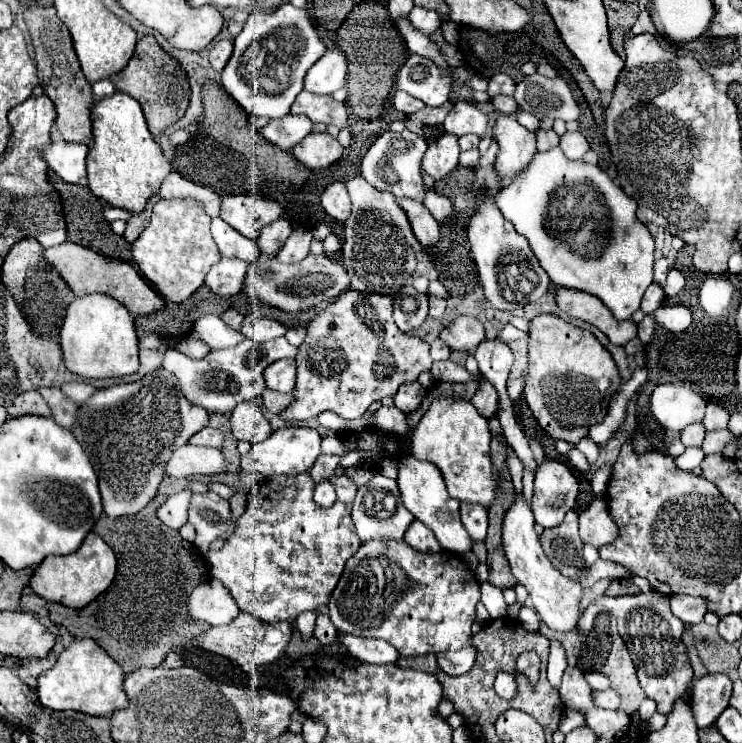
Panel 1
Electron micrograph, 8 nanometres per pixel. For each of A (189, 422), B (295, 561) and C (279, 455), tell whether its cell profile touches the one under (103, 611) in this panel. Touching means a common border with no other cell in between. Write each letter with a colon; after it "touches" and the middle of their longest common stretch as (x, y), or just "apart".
A: touches (123, 515)
B: touches (207, 564)
C: apart

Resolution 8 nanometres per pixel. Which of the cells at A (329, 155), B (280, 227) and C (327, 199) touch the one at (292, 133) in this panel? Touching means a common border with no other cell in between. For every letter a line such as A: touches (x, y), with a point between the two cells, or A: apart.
A: touches (300, 141)
B: apart
C: apart

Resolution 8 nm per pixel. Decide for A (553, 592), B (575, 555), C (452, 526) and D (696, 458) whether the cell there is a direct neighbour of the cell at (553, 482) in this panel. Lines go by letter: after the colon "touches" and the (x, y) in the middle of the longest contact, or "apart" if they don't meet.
A: touches (533, 514)
B: touches (561, 523)
C: apart
D: apart

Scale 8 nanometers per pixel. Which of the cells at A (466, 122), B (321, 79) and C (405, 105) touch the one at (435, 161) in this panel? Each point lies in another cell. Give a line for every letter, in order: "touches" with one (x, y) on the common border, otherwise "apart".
A: touches (451, 133)
B: apart
C: apart

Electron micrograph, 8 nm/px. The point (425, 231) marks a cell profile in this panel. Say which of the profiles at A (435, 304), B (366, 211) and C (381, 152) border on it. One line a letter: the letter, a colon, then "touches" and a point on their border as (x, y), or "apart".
A: apart
B: touches (408, 220)
C: touches (411, 198)

